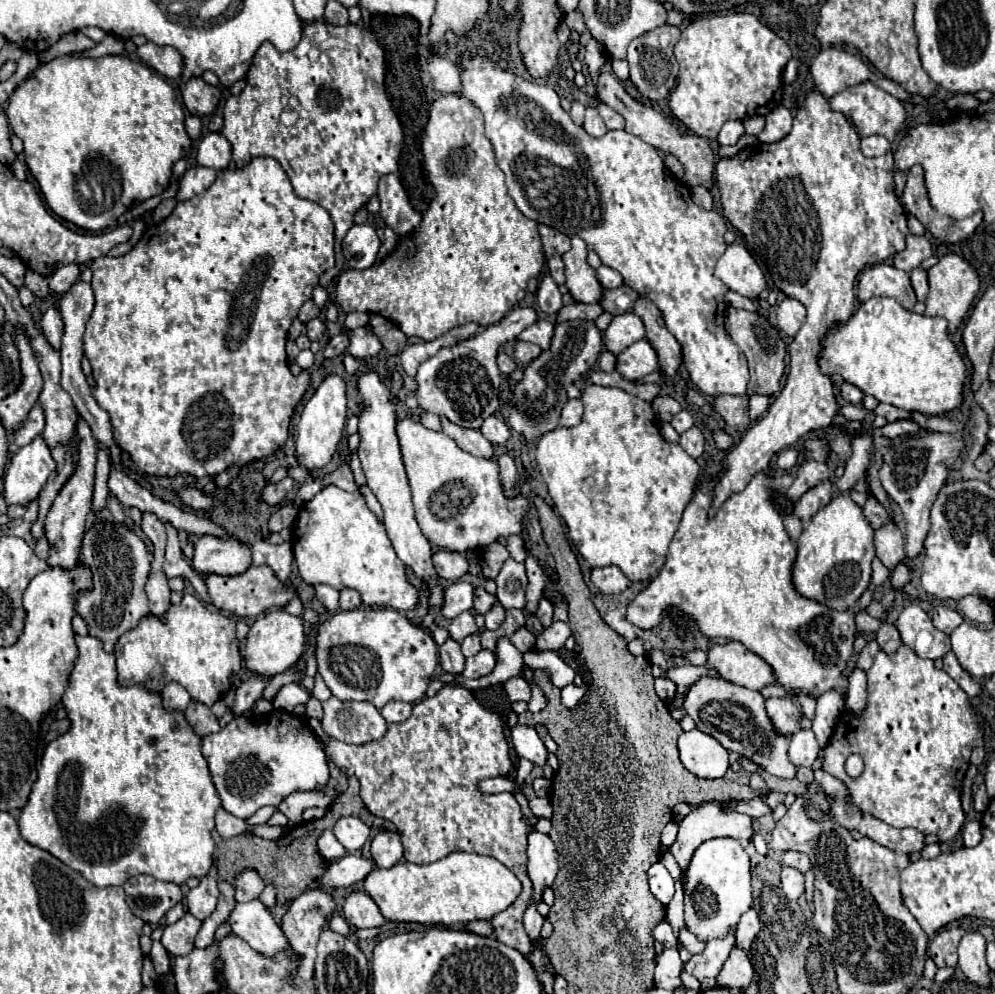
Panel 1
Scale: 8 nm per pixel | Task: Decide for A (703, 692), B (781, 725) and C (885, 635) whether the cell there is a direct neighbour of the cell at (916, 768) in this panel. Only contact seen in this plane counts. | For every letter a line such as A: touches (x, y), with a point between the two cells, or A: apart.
A: apart
B: apart
C: touches (890, 653)

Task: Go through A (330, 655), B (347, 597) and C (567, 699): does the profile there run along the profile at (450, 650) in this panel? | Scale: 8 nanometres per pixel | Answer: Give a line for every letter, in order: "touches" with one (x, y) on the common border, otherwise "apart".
A: touches (437, 656)
B: apart
C: apart

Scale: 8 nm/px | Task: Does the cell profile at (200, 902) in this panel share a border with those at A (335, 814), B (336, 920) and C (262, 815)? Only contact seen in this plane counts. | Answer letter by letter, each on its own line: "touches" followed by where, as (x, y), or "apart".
A: touches (216, 873)
B: apart
C: apart

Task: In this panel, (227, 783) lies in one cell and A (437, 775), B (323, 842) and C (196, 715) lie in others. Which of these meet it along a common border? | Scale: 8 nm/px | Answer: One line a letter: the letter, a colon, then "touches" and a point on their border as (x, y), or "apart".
A: touches (325, 752)
B: apart
C: touches (211, 734)

